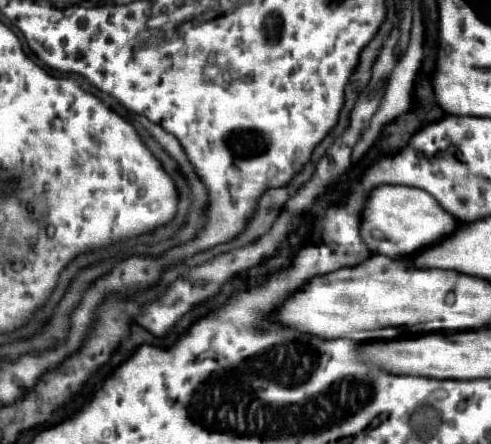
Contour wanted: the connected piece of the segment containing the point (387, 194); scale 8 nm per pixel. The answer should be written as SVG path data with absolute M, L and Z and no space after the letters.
M380 185L370 191L360 211L360 235L372 253L406 259L416 251L448 237L458 221L446 213L426 191L404 185Z

